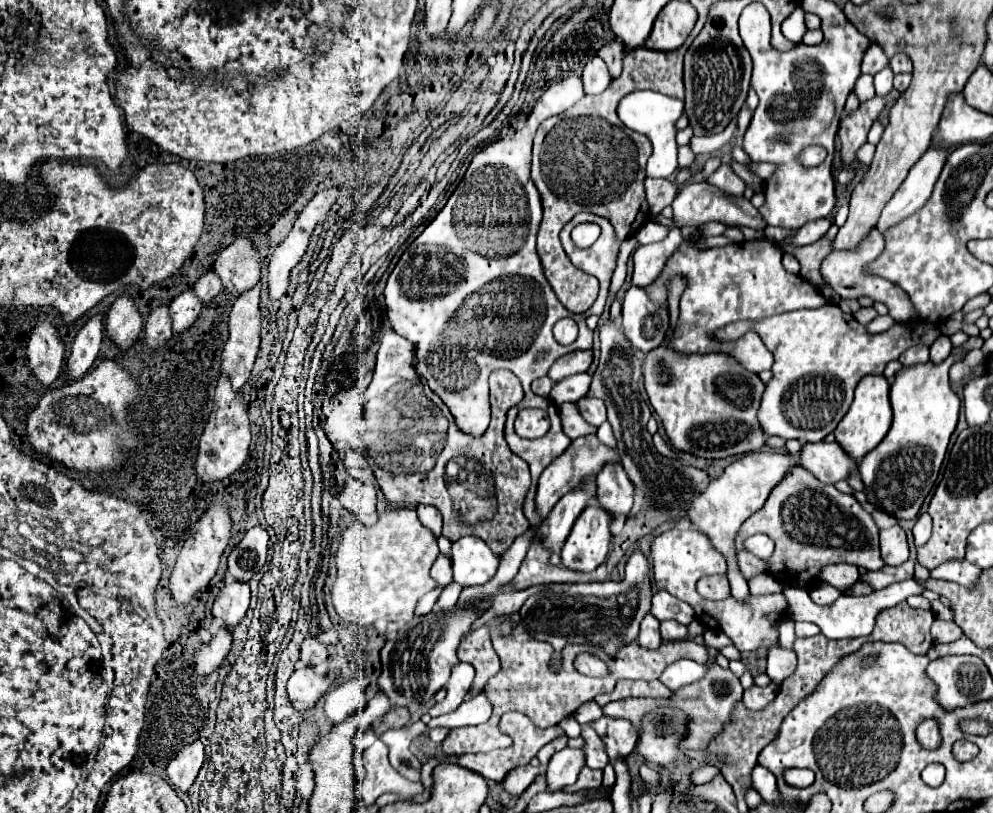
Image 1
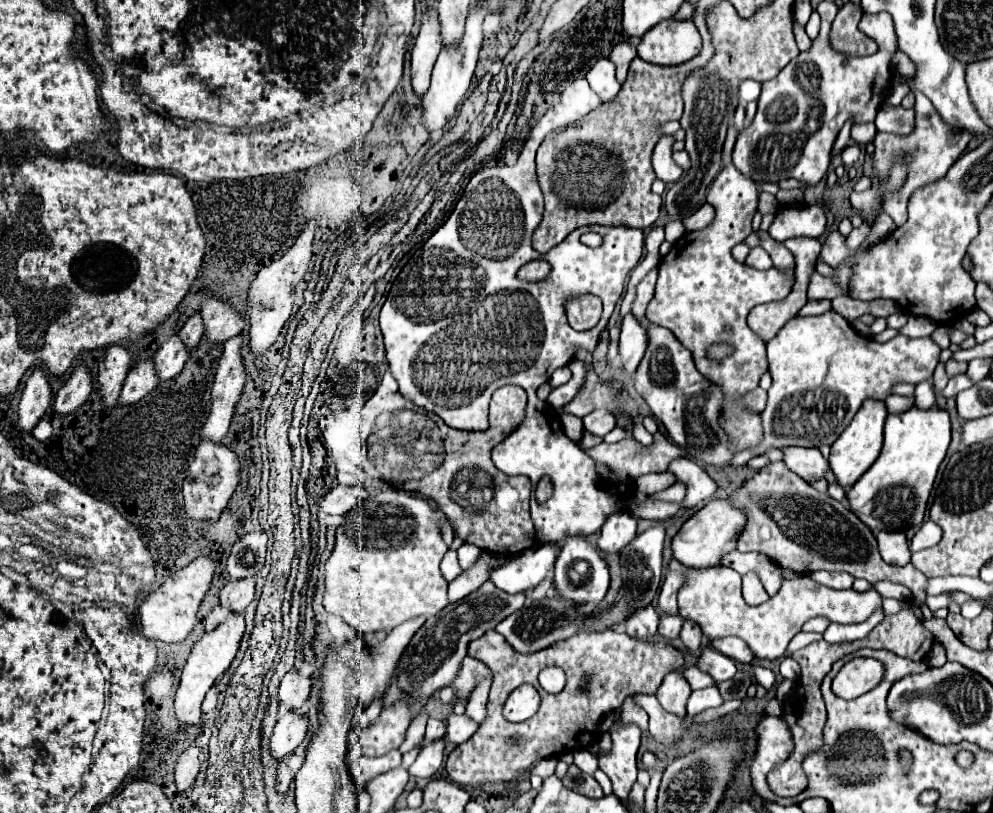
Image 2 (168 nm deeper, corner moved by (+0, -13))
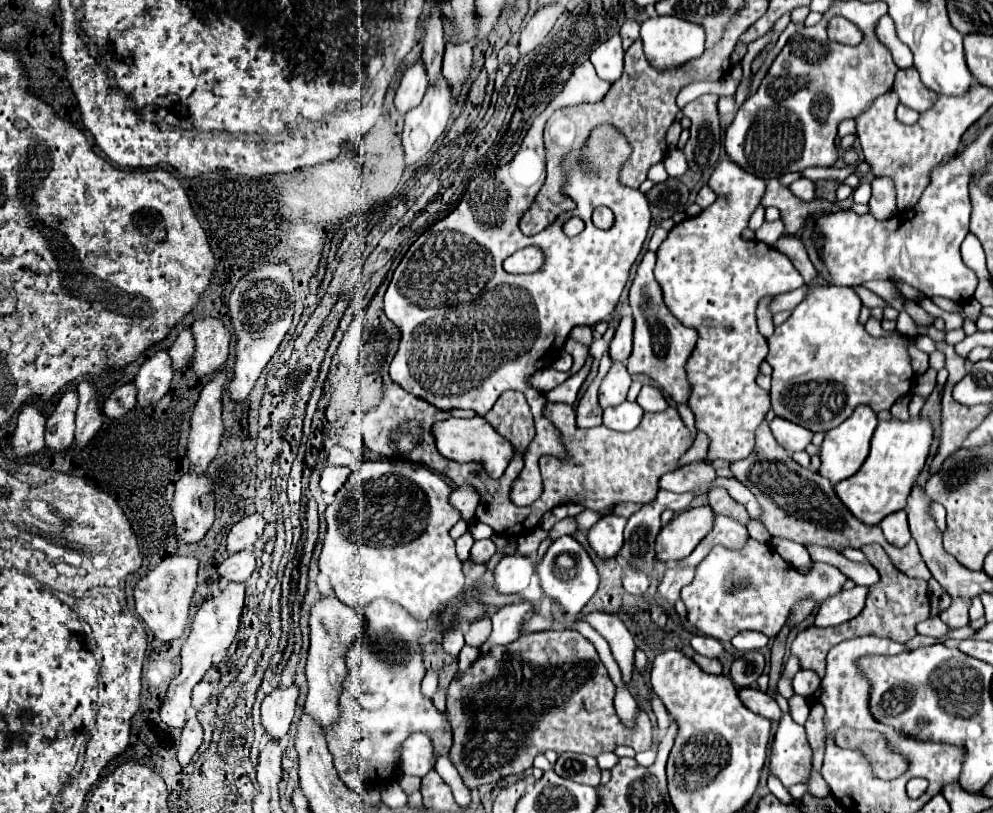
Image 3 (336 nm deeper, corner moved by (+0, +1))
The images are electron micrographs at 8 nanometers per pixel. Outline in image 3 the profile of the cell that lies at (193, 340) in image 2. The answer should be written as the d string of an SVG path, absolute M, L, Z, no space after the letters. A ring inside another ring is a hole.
M184 326L178 334L178 338L174 340L174 344L170 346L170 358L172 358L172 366L174 370L180 370L184 366L188 366L192 354L194 354L194 338L192 338L192 330L190 326Z

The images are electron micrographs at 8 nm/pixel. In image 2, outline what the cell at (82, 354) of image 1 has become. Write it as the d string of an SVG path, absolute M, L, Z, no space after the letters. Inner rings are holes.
M76 366L72 376L62 382L62 388L54 400L54 412L58 416L76 414L92 392L92 376L84 366Z

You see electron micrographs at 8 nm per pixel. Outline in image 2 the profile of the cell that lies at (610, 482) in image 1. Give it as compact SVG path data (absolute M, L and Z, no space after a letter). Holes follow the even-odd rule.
M618 512L610 516L598 536L598 548L604 554L620 552L636 536L636 520L628 512Z

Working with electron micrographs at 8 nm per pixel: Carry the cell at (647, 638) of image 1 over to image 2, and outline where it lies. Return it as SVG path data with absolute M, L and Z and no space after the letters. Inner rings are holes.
M652 604L634 610L626 618L626 634L630 638L640 638L640 640L652 640L658 632L658 614Z

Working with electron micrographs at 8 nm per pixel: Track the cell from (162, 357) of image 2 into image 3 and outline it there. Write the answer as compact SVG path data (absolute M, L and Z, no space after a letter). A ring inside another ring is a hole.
M162 348L142 364L134 378L138 390L138 406L156 404L168 392L172 376L172 358L168 358L168 350Z

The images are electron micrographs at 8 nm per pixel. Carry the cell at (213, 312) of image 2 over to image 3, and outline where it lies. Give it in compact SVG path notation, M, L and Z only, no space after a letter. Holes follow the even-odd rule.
M200 318L192 324L192 332L196 338L196 352L194 352L194 372L198 378L212 376L222 368L228 358L228 344L230 332L220 318Z

